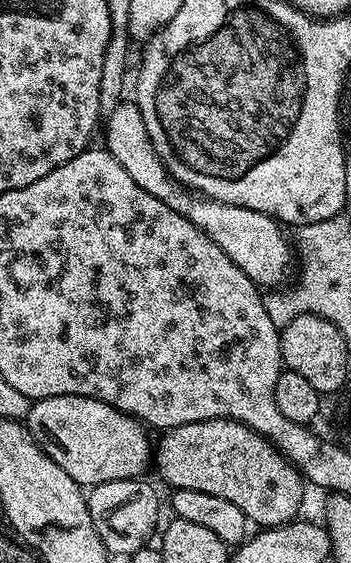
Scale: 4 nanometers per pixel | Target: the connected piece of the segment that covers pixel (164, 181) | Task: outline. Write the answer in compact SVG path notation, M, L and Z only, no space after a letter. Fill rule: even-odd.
M124 99L123 103L117 106L117 110L113 110L113 114L105 118L105 124L107 152L113 154L117 162L121 162L121 167L129 173L129 178L133 178L133 182L137 182L137 186L141 186L141 190L165 202L165 206L169 206L172 212L189 218L193 226L197 226L205 235L213 238L213 242L221 246L221 250L225 250L225 254L238 268L245 270L245 274L254 284L267 290L275 290L288 283L286 280L291 272L291 260L293 264L293 244L292 241L291 244L287 241L287 236L283 233L286 231L274 216L208 200L206 196L196 194L171 179L157 150L153 150L153 142L149 142L149 130L145 130L145 120L141 118L141 110L134 99Z

